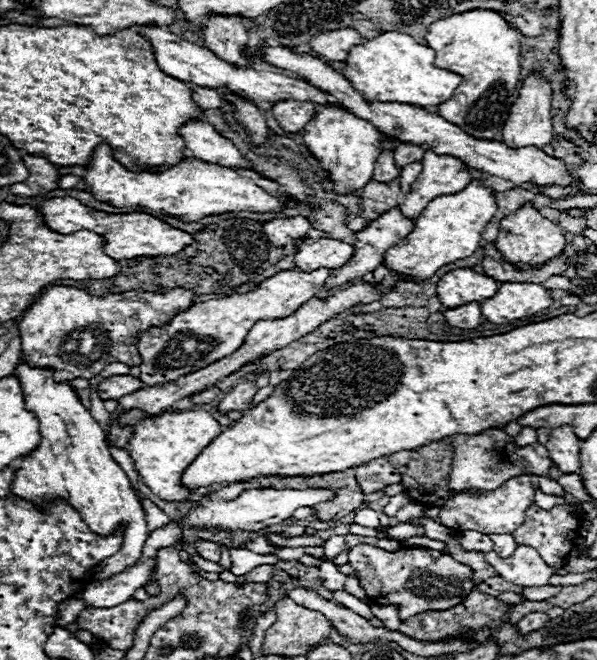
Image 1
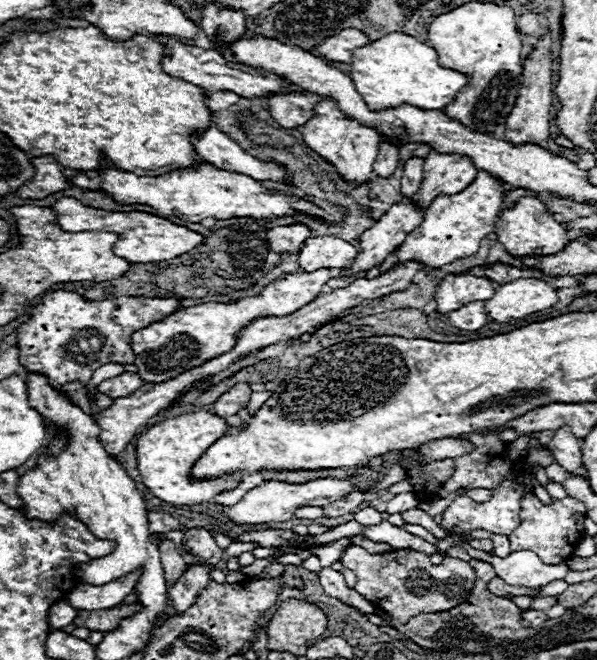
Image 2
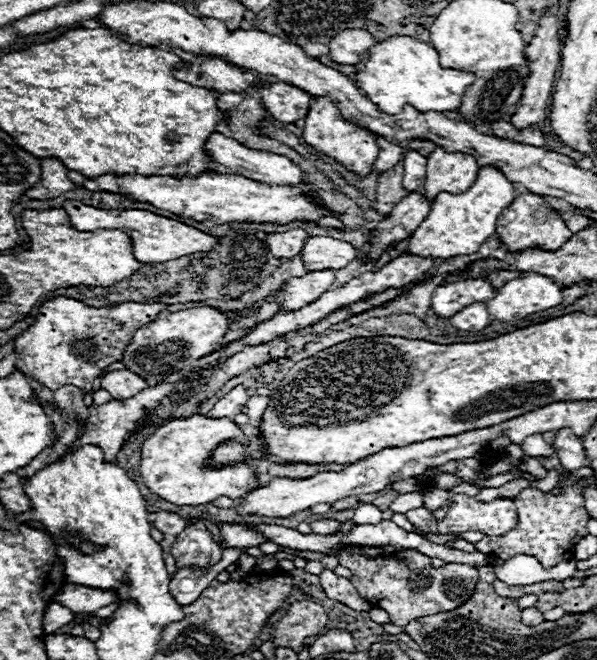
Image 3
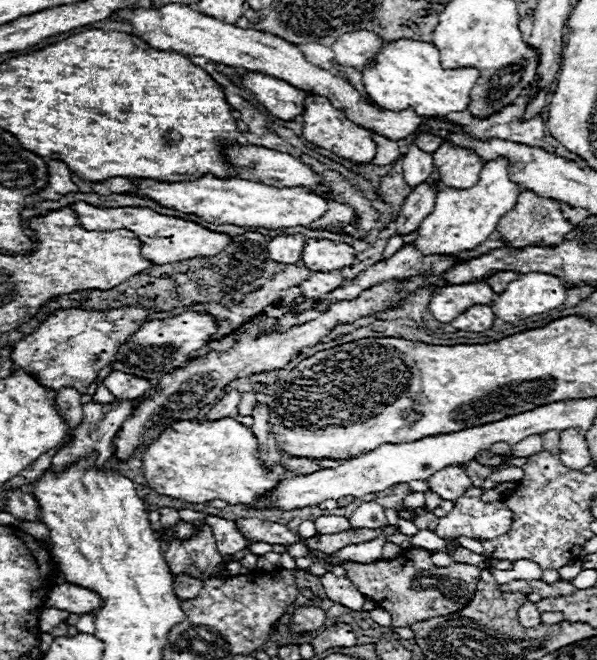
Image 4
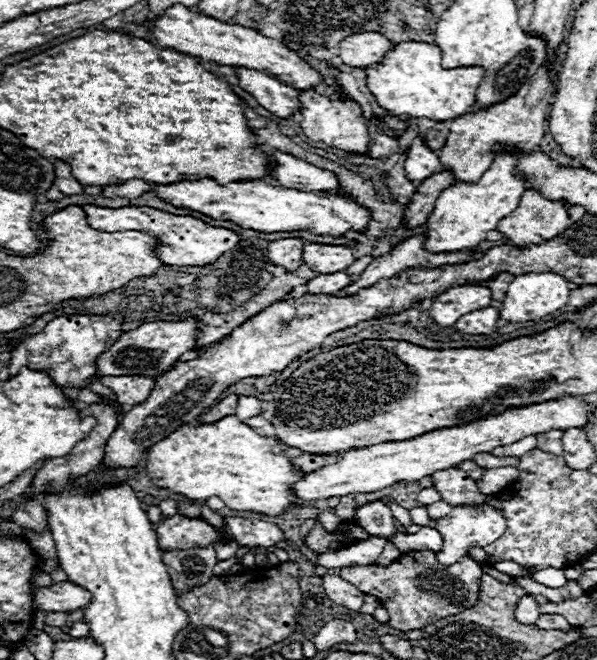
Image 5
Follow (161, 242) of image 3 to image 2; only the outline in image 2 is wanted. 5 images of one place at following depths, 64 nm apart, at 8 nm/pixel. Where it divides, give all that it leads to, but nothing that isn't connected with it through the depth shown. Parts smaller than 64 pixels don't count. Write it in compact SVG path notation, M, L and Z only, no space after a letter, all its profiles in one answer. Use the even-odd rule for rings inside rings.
M60 198L50 206L58 218L58 226L66 232L84 232L84 230L102 230L102 232L114 232L118 234L118 242L114 244L114 254L118 254L120 258L128 258L128 262L162 262L162 260L170 260L176 258L180 254L190 252L196 244L200 244L204 238L198 232L192 232L184 226L176 226L164 218L146 214L146 212L108 212L108 210L98 210L98 208L90 208L84 206L80 200L76 198Z

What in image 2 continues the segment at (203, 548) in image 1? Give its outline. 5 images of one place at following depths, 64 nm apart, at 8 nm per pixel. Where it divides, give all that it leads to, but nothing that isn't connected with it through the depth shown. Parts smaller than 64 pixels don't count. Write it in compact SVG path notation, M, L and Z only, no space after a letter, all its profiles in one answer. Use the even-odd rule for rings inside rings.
M188 530L184 536L184 544L192 548L194 556L200 560L206 560L208 564L218 564L222 558L222 550L206 530Z

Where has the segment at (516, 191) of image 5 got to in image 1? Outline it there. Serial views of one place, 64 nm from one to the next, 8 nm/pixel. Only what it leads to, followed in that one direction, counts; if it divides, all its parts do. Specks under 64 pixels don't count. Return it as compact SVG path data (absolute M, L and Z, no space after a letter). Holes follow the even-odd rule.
M472 180L470 186L466 186L458 194L438 196L428 202L428 206L418 216L414 230L406 238L402 238L398 246L392 246L392 250L384 254L382 264L406 282L426 282L444 264L468 258L478 250L480 234L494 216L494 212L496 202L492 190L486 188L482 180Z

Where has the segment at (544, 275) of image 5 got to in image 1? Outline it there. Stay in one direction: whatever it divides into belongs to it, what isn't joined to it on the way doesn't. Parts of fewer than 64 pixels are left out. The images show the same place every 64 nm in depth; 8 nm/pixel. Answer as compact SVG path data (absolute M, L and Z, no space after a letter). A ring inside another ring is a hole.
M502 282L494 298L480 302L482 316L492 324L508 324L532 316L552 304L552 294L532 282Z

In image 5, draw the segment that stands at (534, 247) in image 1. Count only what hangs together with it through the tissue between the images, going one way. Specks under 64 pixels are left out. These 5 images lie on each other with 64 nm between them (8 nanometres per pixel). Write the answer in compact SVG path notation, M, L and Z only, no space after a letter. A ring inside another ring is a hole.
M526 190L526 194L522 194L522 202L518 204L518 210L514 210L514 214L508 214L506 218L502 218L502 222L498 222L498 230L514 246L548 242L550 238L556 238L558 234L562 234L562 230L568 230L570 226L572 226L572 220L566 214L564 202L548 200L548 198L540 196L540 192L536 192L536 190Z

